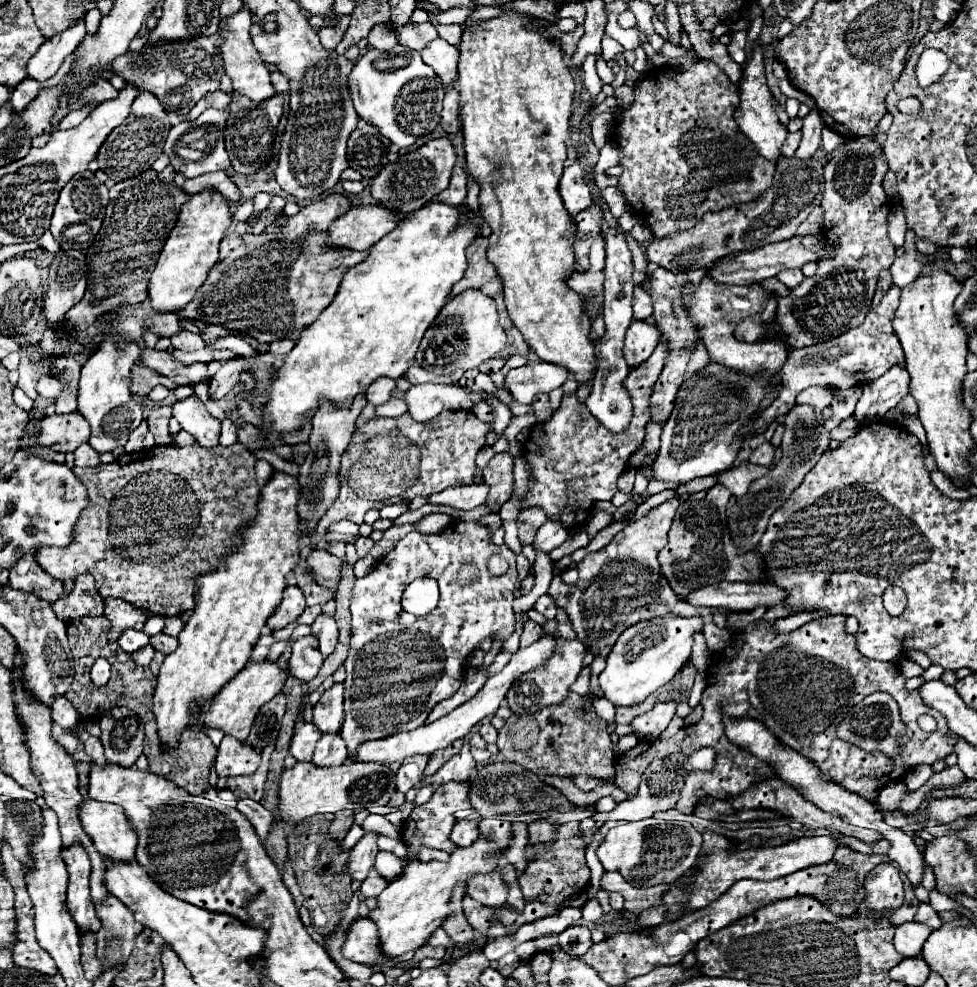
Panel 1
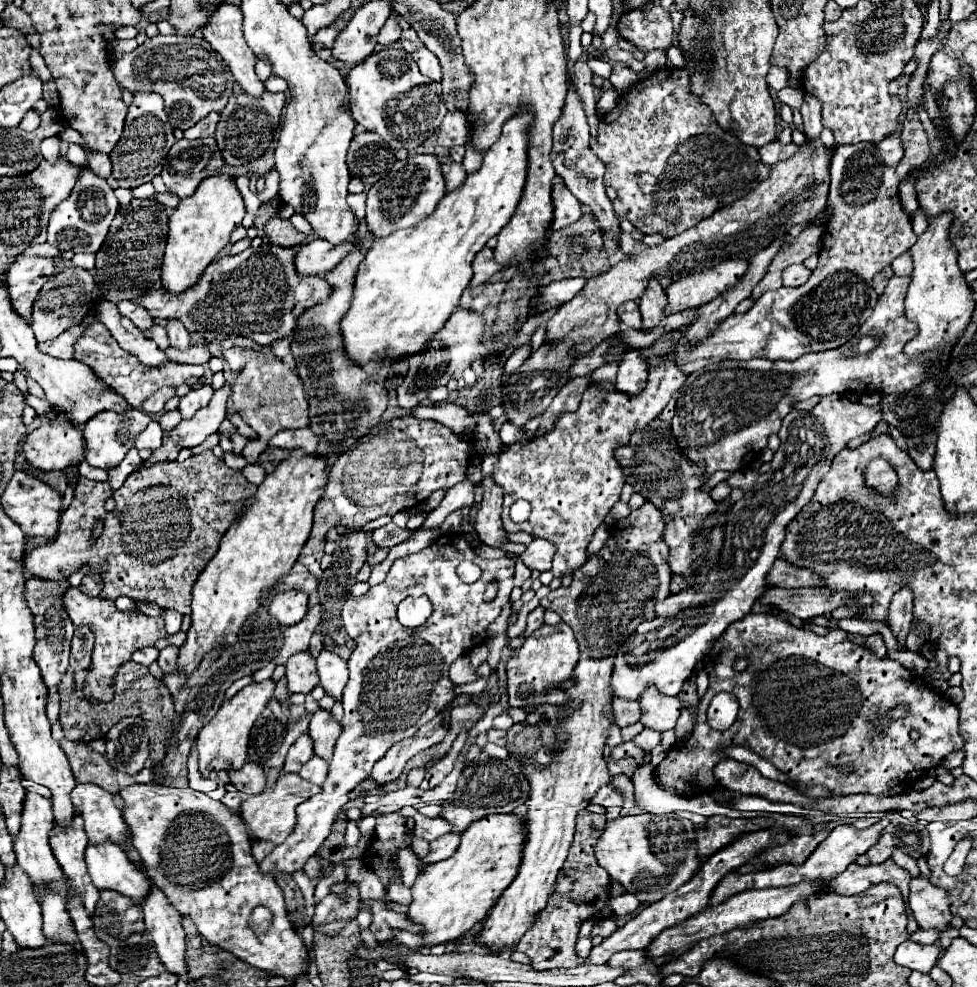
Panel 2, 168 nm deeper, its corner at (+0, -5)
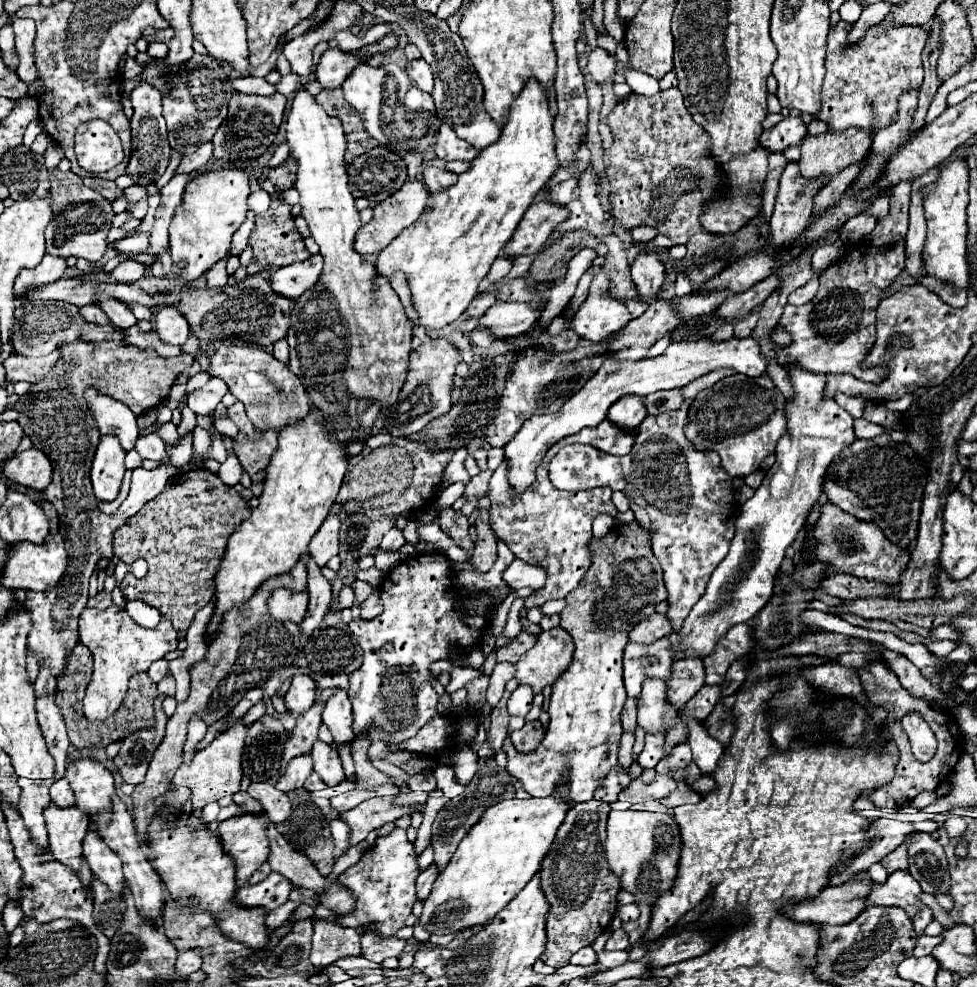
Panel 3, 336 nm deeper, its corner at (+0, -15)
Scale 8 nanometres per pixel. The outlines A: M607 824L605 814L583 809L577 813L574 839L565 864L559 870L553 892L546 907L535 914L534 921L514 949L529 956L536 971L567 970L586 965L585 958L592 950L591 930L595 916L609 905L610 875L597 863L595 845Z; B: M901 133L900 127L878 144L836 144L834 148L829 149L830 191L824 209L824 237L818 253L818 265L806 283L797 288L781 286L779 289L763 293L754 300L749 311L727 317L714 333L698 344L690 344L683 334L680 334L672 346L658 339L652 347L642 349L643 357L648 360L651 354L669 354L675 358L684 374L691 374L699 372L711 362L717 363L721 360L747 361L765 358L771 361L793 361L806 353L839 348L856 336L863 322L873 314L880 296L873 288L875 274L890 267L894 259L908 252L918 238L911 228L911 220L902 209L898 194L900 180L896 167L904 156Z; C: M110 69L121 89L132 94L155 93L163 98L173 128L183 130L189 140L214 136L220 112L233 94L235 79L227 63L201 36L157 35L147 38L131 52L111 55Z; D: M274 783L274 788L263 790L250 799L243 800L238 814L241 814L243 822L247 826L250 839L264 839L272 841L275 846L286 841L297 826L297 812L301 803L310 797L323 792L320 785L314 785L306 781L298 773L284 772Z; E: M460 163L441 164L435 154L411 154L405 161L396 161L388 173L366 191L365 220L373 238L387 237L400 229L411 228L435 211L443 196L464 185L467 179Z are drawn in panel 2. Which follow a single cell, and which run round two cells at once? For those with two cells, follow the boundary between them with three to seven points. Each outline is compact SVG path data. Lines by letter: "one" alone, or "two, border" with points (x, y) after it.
A: two, border (594, 919), (586, 919), (578, 927), (578, 932), (575, 935), (574, 949), (584, 958)
B: one
C: two, border (219, 113), (210, 111), (189, 126), (184, 132)
D: one
E: two, border (442, 165), (441, 169), (444, 176), (446, 193)

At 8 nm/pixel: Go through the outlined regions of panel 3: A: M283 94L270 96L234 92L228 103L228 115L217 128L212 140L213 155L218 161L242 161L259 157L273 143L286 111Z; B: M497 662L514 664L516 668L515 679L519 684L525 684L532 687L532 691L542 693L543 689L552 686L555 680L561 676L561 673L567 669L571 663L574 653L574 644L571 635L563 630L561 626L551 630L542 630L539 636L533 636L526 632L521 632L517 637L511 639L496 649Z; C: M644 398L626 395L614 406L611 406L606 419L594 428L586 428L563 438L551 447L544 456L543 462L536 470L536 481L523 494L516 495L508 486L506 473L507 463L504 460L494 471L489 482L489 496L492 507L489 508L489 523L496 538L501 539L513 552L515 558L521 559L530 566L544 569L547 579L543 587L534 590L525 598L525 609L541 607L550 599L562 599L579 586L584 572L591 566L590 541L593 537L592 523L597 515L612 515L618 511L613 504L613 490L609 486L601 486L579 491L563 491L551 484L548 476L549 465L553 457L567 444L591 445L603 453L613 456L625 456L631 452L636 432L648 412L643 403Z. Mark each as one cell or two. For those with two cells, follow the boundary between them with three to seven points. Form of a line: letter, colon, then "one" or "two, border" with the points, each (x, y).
A: one
B: two, border (537, 636), (532, 647), (515, 664)
C: two, border (606, 419), (623, 430), (635, 432)

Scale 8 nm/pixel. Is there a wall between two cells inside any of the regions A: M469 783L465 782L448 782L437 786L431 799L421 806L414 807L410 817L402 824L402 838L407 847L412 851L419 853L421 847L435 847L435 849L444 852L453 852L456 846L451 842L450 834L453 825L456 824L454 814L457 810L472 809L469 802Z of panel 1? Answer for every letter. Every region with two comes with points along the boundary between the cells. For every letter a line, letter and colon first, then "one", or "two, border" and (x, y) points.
A: one

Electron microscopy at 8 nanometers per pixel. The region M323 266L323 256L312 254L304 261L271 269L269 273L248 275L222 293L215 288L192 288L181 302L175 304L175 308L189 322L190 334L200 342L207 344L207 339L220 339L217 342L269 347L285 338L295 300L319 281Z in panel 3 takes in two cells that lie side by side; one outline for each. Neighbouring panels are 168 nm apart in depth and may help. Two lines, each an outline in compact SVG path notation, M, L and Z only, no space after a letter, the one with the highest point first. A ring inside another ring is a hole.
M311 255L304 261L296 261L286 267L269 271L268 280L272 291L283 298L296 300L303 292L319 281L324 266L323 256Z
M259 272L220 293L215 288L192 288L175 308L187 319L190 334L200 342L220 339L217 342L232 342L248 346L269 347L285 338L289 328L289 316L295 300L283 298L272 291L269 273Z

